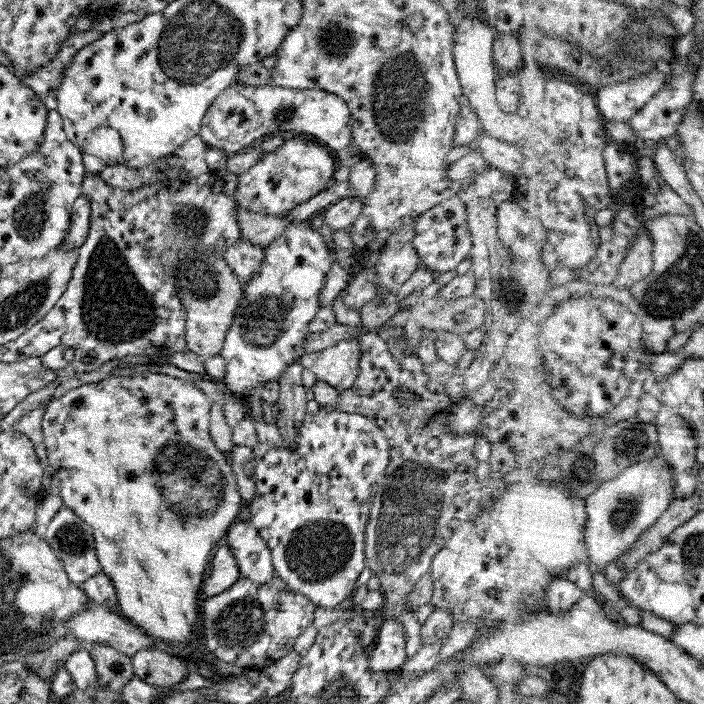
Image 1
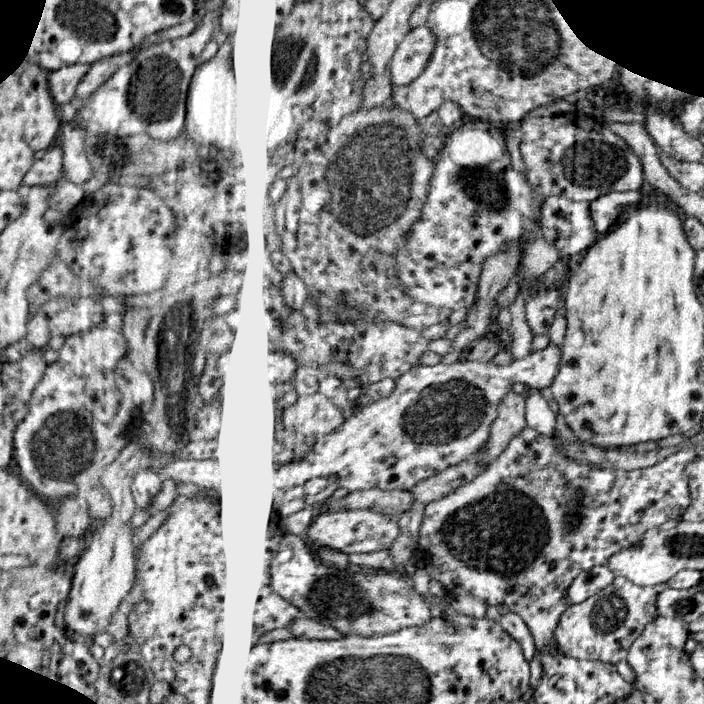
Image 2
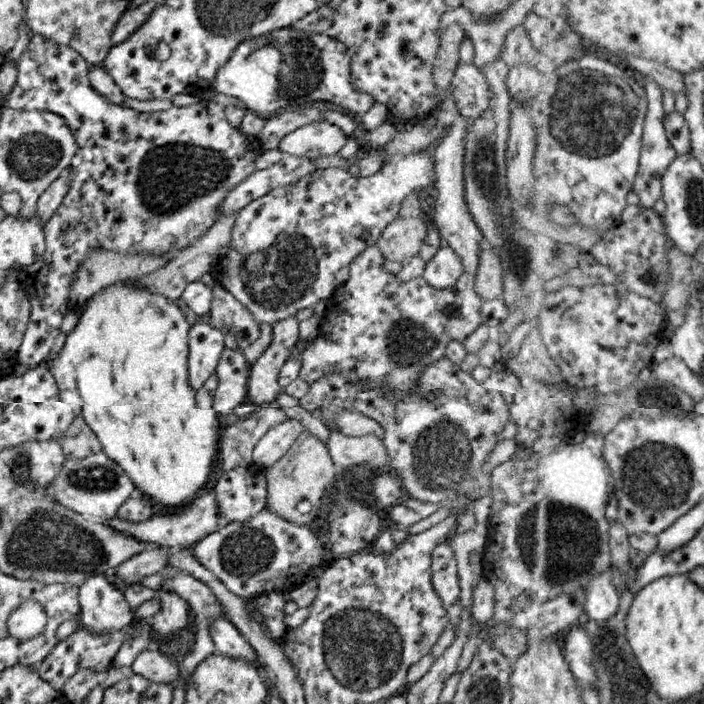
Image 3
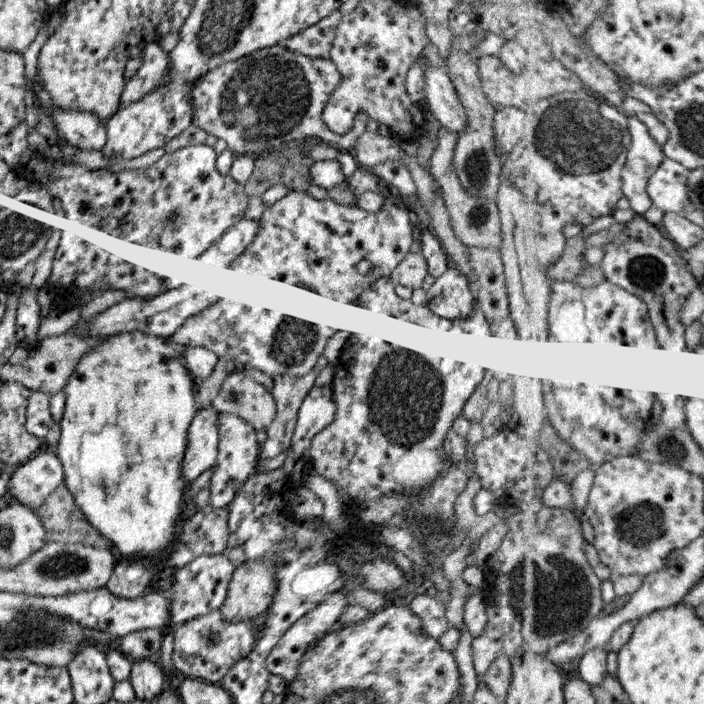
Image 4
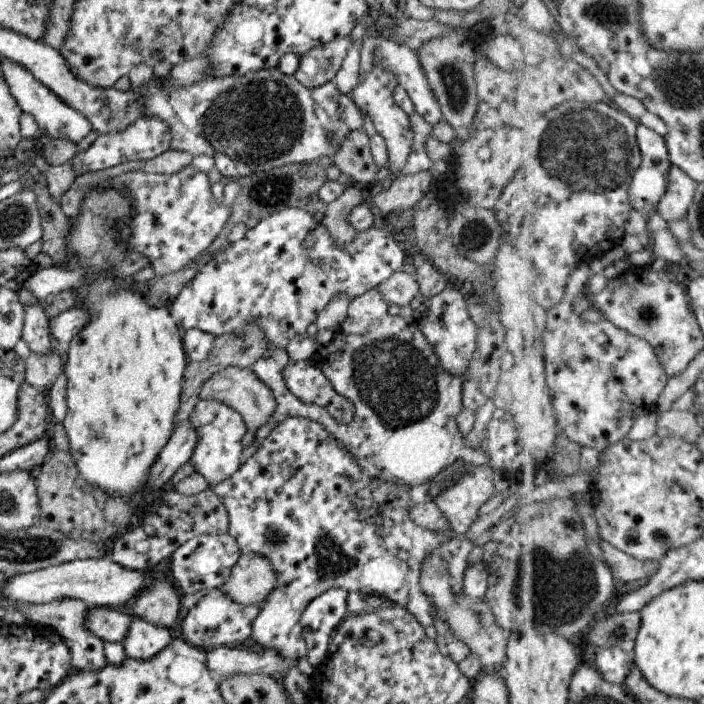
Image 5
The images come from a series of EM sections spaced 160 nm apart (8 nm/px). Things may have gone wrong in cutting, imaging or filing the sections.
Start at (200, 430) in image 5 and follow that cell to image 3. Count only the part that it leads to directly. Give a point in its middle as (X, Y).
(233, 371)

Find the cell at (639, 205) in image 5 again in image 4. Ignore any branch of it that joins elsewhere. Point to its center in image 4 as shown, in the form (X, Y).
(646, 156)

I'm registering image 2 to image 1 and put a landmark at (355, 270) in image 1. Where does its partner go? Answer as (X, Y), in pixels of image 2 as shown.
(338, 429)

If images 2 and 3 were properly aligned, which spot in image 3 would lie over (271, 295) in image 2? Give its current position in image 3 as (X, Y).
(464, 327)

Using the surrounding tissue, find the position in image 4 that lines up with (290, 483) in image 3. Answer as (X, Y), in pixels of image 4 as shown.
(262, 563)

